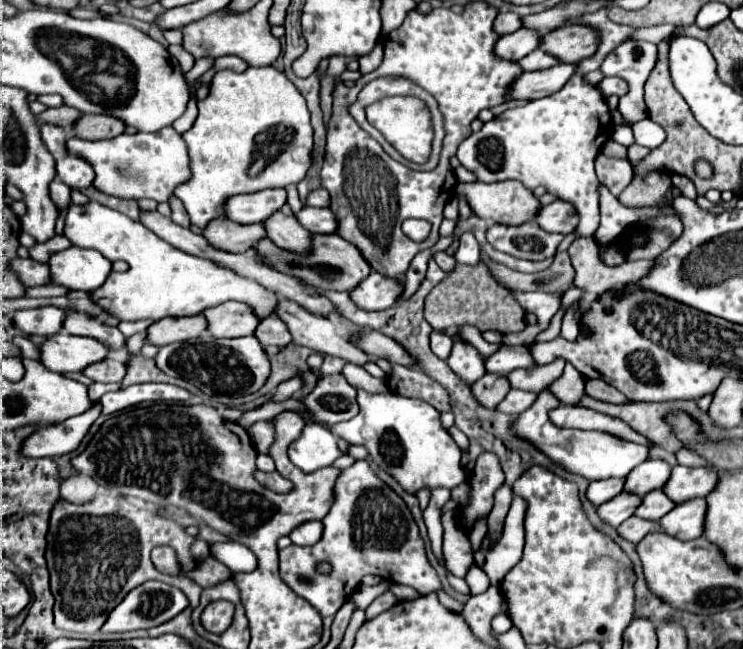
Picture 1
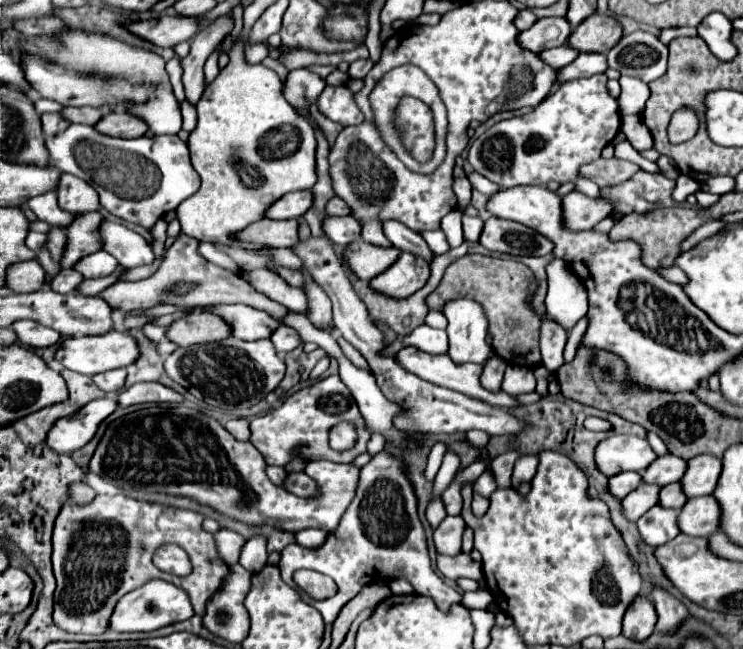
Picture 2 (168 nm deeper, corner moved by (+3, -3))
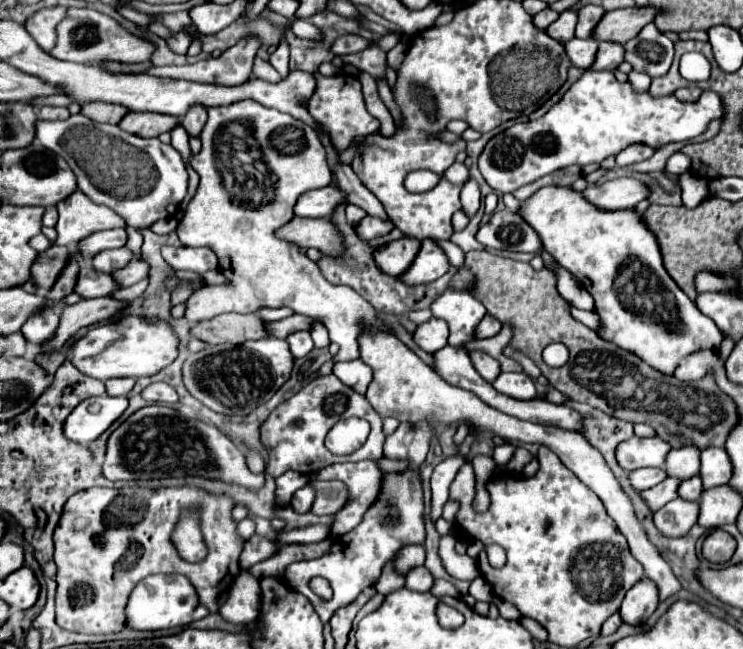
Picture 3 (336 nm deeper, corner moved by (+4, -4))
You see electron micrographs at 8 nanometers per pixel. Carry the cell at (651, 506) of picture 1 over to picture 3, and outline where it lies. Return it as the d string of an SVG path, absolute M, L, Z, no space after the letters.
M700 476L684 480L680 490L678 490L680 498L684 498L684 500L698 500L702 496L702 492L704 492L704 486L702 486L702 478Z

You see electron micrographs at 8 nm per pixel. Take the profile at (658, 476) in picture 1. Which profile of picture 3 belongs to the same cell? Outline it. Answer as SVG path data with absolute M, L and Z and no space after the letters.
M698 446L674 448L674 450L670 450L670 454L666 458L664 470L668 472L668 476L676 476L682 480L692 478L700 470L700 452L702 450Z

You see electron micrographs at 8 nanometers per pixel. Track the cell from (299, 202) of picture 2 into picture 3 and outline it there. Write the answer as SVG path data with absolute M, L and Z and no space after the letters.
M326 186L326 188L318 188L318 190L312 190L300 196L294 208L296 208L296 216L326 218L334 214L334 210L340 204L348 204L346 192L340 190L338 186Z

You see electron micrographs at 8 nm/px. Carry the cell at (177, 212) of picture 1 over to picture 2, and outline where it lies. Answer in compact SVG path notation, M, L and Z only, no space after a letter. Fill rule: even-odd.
M179 233L179 237L175 239L175 243L169 247L161 267L157 269L155 275L151 275L149 279L143 279L143 281L135 281L135 283L129 283L129 281L121 281L121 283L115 283L111 287L107 287L103 293L101 293L103 299L109 301L111 307L121 307L125 311L133 311L133 309L149 309L153 305L159 305L159 303L171 303L171 305L181 305L181 307L197 307L197 305L219 305L219 303L243 303L243 305L249 305L249 307L255 307L255 309L261 309L261 311L267 311L273 319L281 321L285 319L285 315L289 313L289 309L273 299L269 299L267 295L259 293L249 281L245 281L243 277L235 275L233 271L229 269L223 269L223 267L217 267L213 263L209 263L207 259L203 259L199 255L199 239L195 237L189 237L185 233ZM183 281L193 281L197 287L183 295L183 297L175 297L169 289L177 283L183 283Z

